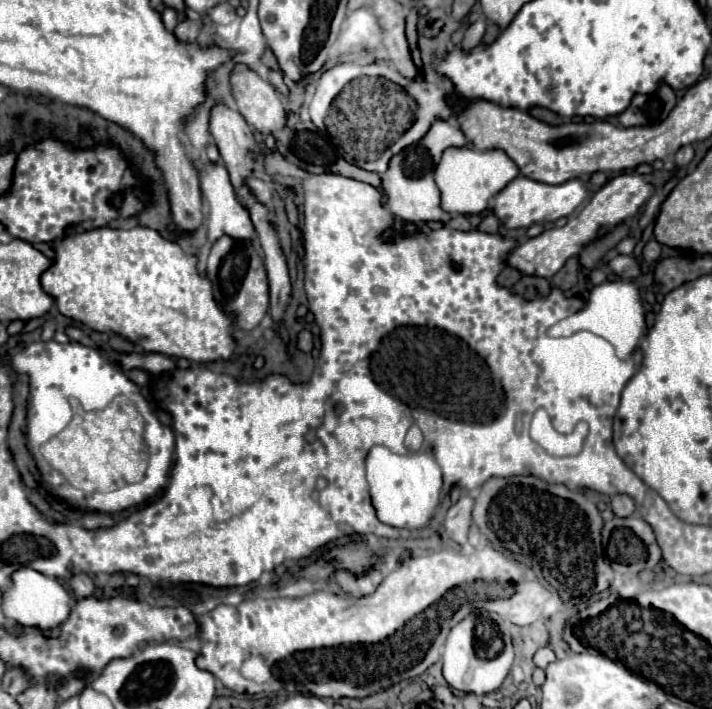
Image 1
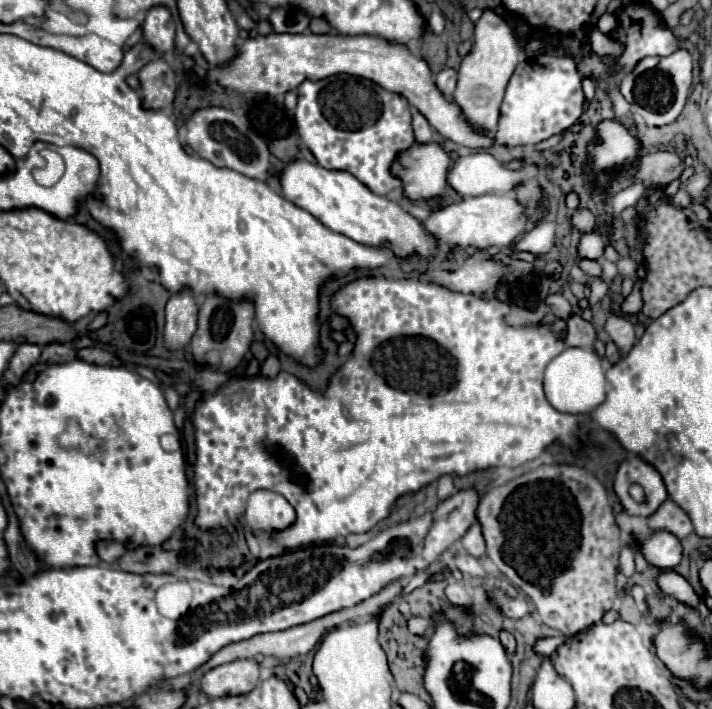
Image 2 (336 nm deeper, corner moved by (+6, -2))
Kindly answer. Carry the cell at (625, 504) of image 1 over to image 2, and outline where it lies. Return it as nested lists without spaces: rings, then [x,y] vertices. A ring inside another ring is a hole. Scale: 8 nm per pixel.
[[[629,454],[627,458],[633,458],[633,460],[623,460],[623,464],[619,466],[617,476],[615,476],[615,492],[627,514],[649,518],[667,500],[665,484],[661,480],[661,474],[649,462],[639,460],[641,456]],[[631,484],[643,486],[643,490],[647,494],[647,504],[633,502],[633,498],[629,496]]]

